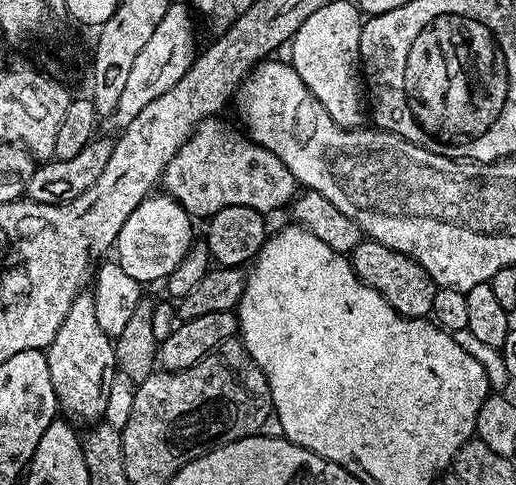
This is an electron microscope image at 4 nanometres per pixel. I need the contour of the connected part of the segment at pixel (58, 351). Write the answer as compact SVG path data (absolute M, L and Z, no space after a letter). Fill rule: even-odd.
M82 290L81 294L75 297L75 301L71 301L71 309L67 309L67 317L63 317L59 333L55 333L55 341L51 341L45 351L58 408L74 424L93 425L104 420L107 396L111 394L111 385L117 371L113 344L111 336L99 329L92 290Z

